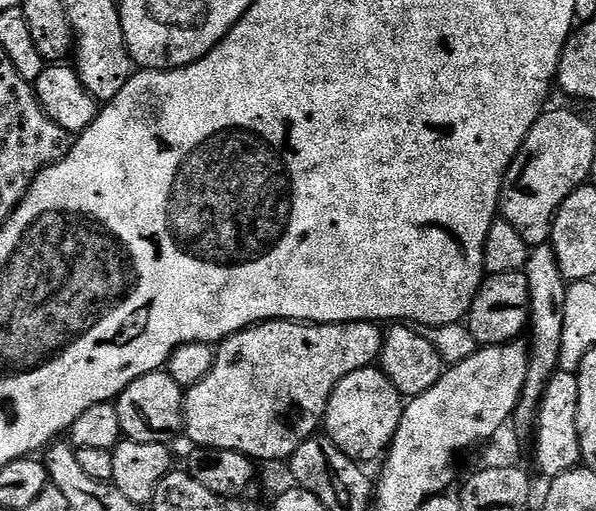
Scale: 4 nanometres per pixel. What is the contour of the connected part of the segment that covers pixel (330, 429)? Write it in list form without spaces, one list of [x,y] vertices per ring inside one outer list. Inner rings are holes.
[[[369,366],[360,372],[352,372],[344,376],[340,384],[336,384],[328,400],[324,419],[325,437],[331,438],[340,448],[340,452],[344,452],[344,456],[352,461],[377,463],[396,436],[398,425],[402,423],[403,409],[402,395],[383,370]]]

